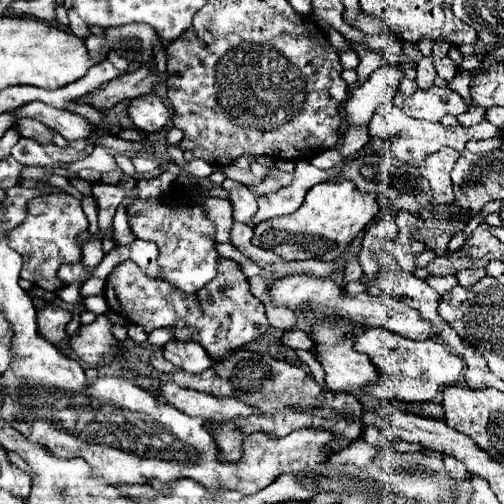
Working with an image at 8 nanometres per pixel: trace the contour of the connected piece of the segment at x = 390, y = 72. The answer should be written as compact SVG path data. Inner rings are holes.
M382 66L370 74L370 78L352 90L352 96L348 98L344 110L346 110L346 120L350 126L358 124L368 124L372 118L372 112L394 98L398 92L400 80L404 78L404 70L400 66Z

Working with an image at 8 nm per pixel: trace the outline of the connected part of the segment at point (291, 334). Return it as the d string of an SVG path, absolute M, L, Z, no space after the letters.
M286 330L282 334L282 344L292 350L312 350L310 336L304 330Z

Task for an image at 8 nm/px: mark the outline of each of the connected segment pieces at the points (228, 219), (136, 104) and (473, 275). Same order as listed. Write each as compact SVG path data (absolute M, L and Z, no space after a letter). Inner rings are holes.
M208 200L208 216L216 220L216 244L230 242L232 228L232 206L228 200Z
M146 94L142 98L130 100L128 118L134 122L136 128L144 132L158 132L166 126L170 118L170 108L158 96Z
M468 268L468 270L460 270L460 272L456 274L460 286L464 286L464 288L476 284L476 282L478 282L480 278L484 278L484 276L486 276L484 268Z

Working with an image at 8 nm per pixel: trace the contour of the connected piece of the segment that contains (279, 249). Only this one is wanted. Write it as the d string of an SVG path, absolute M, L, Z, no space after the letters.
M316 184L308 190L302 206L296 212L256 224L252 244L264 250L272 250L286 260L336 260L346 252L348 244L366 228L378 208L380 206L376 202L376 196L356 192L354 184Z

